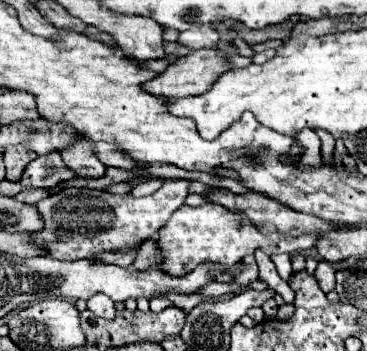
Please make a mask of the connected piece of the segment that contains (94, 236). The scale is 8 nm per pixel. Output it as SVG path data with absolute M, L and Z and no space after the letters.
M166 180L158 192L146 198L90 188L64 188L36 204L42 218L46 218L46 228L34 232L34 242L46 248L56 260L94 260L98 252L128 252L154 236L170 220L172 212L184 204L188 186L188 180Z

